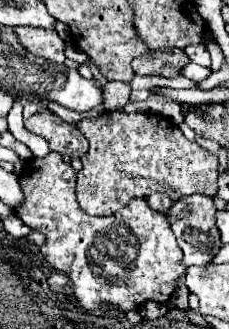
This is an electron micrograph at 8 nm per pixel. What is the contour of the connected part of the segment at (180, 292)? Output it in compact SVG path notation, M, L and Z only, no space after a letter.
M183 274L178 281L178 286L174 288L174 292L172 292L172 296L170 296L172 302L174 302L174 306L178 306L180 310L188 308L188 296L190 296L190 290L188 290L185 281L185 274Z

